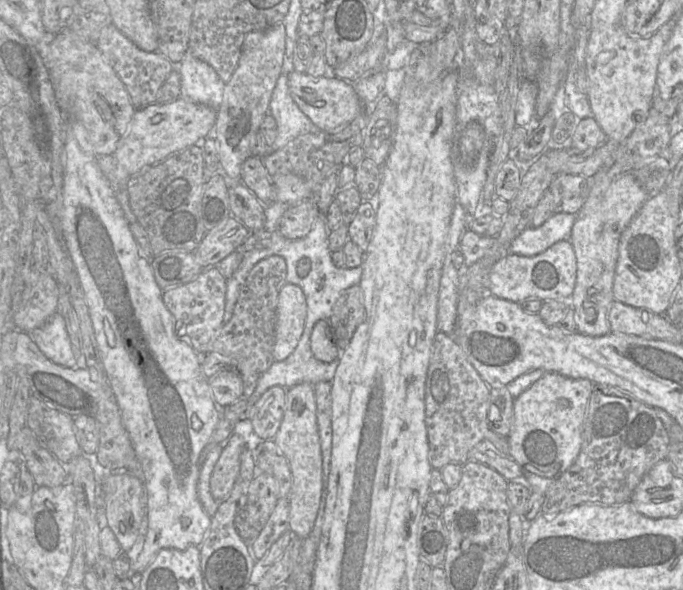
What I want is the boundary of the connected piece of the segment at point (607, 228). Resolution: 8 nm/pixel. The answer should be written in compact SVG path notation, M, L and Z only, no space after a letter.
M625 173L614 179L600 196L588 195L576 214L570 243L577 260L577 279L570 303L577 317L577 332L588 336L611 332L608 312L614 301L612 289L620 236L648 197L634 173Z

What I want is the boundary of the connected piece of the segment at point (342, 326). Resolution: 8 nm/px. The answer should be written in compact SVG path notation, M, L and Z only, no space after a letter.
M359 285L344 290L337 299L330 324L339 359L348 347L357 327L365 320L363 295Z

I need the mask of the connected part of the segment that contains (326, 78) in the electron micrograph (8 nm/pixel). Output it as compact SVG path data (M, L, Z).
M294 70L288 75L289 90L294 102L310 121L323 131L343 129L364 112L364 106L352 82L340 79L332 73L313 77Z

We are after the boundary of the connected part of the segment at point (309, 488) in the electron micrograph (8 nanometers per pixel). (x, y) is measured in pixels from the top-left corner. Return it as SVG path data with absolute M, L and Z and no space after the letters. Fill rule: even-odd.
M300 383L286 390L283 419L273 441L286 458L291 471L289 530L294 537L304 539L309 536L315 522L322 490L322 453L315 394L311 384Z

